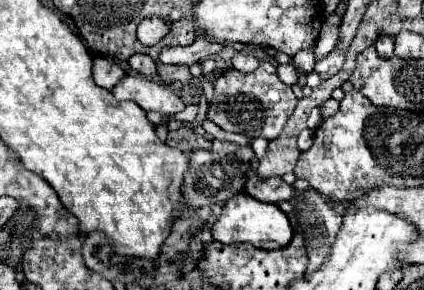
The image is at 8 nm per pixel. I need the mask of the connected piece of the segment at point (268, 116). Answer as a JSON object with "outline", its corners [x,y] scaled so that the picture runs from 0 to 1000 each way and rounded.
{"outline":[[[618,207],[613,228],[590,255],[538,241],[505,283],[505,310],[509,310],[509,372],[505,366],[491,372],[491,407],[524,448],[561,455],[585,476],[608,469],[627,483],[656,476],[703,352],[689,303],[656,269],[651,228],[627,207]]]}

